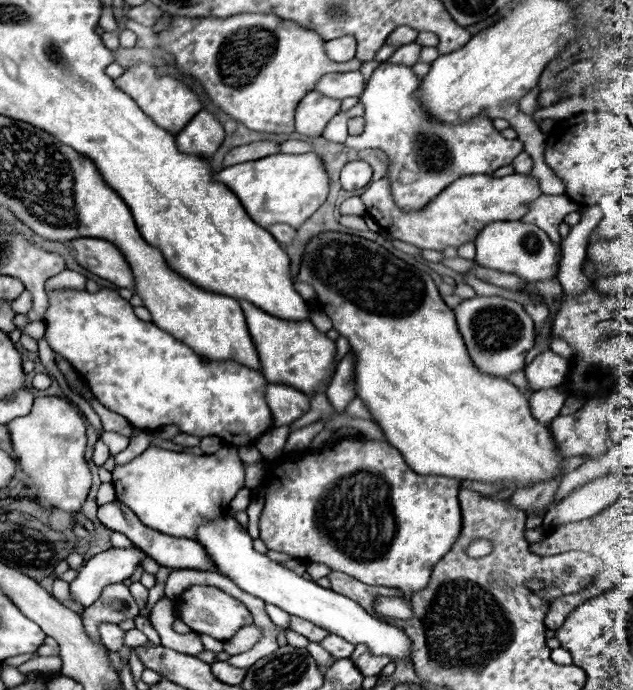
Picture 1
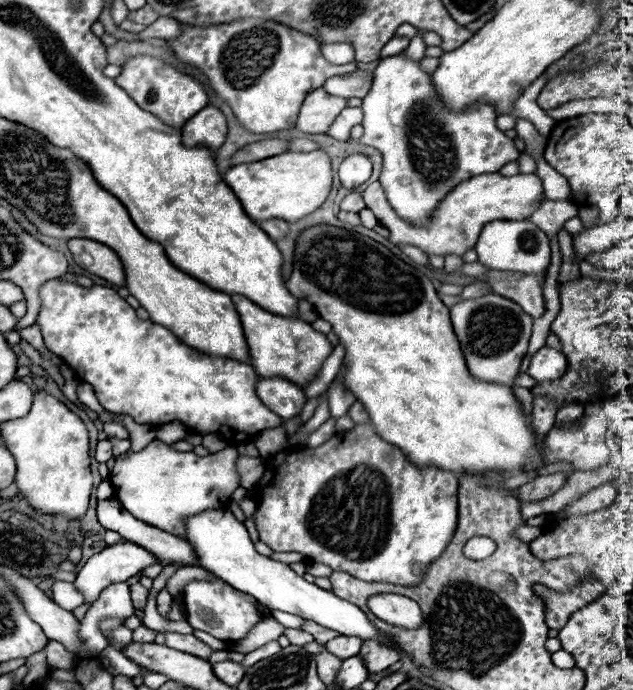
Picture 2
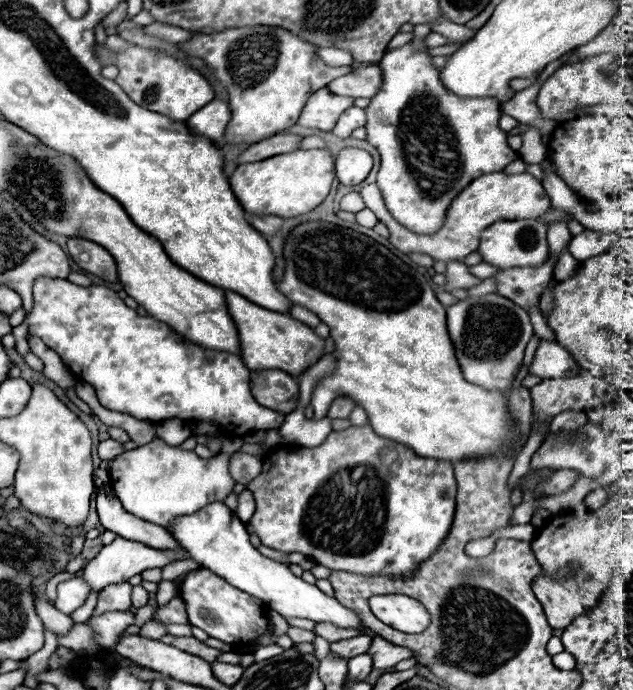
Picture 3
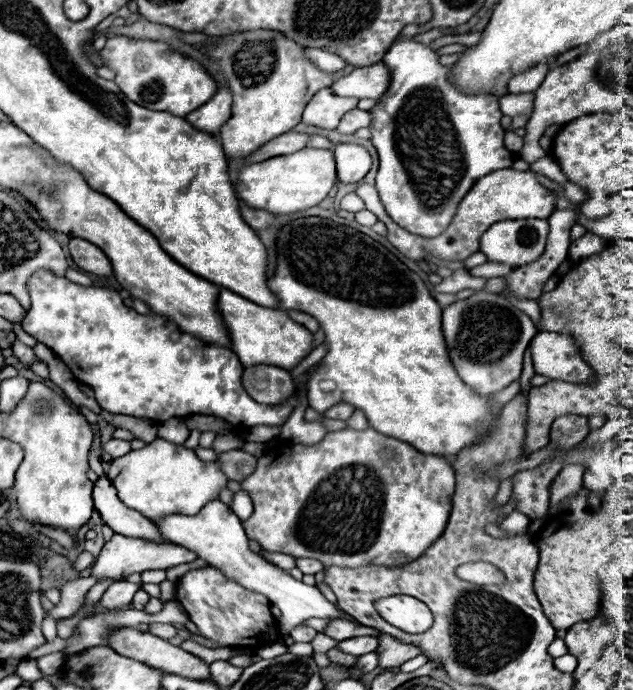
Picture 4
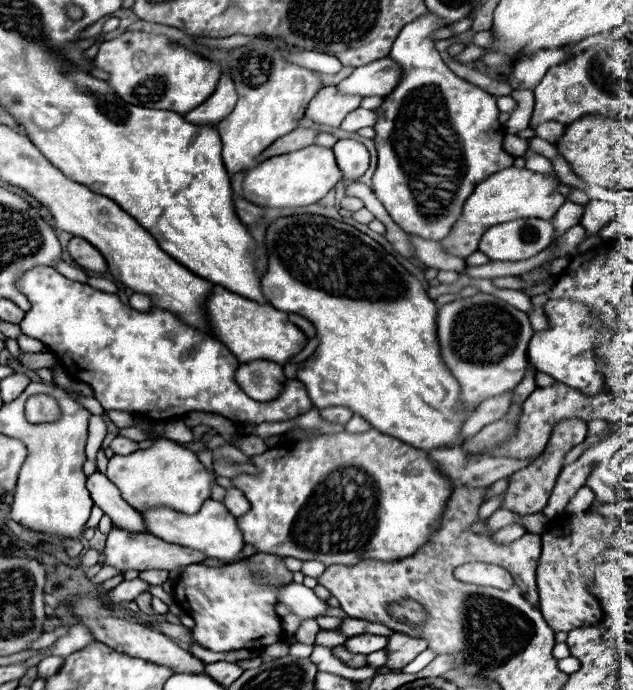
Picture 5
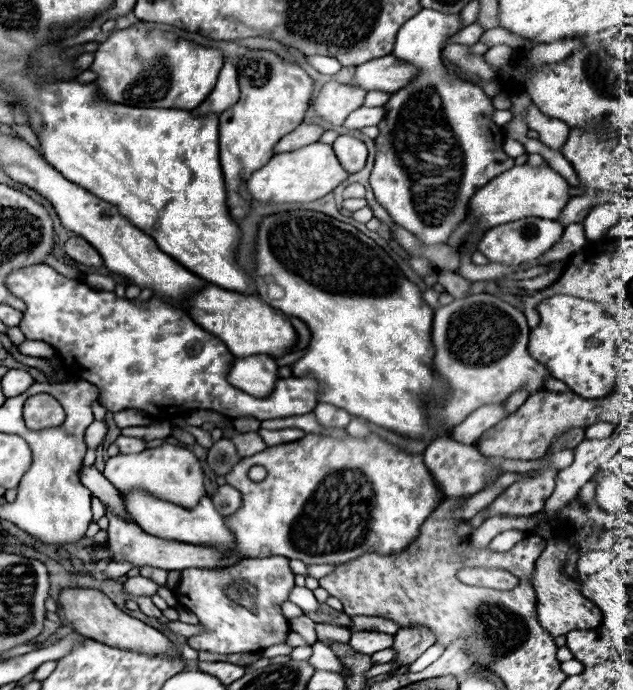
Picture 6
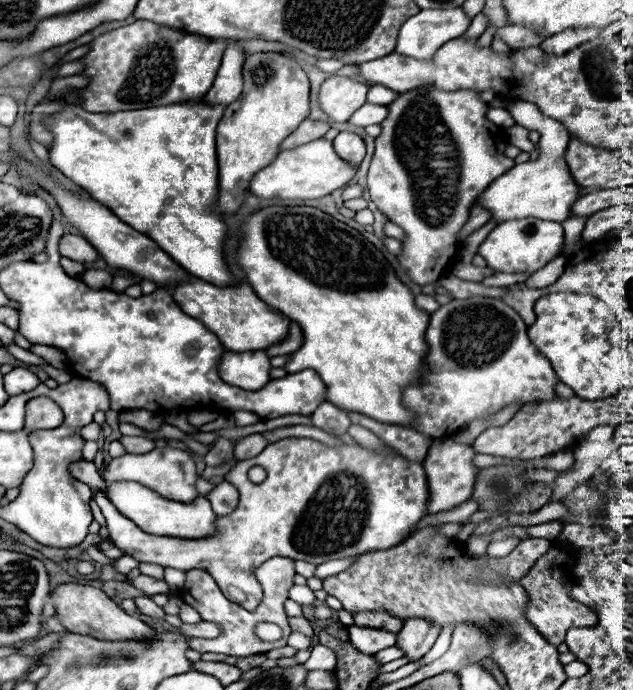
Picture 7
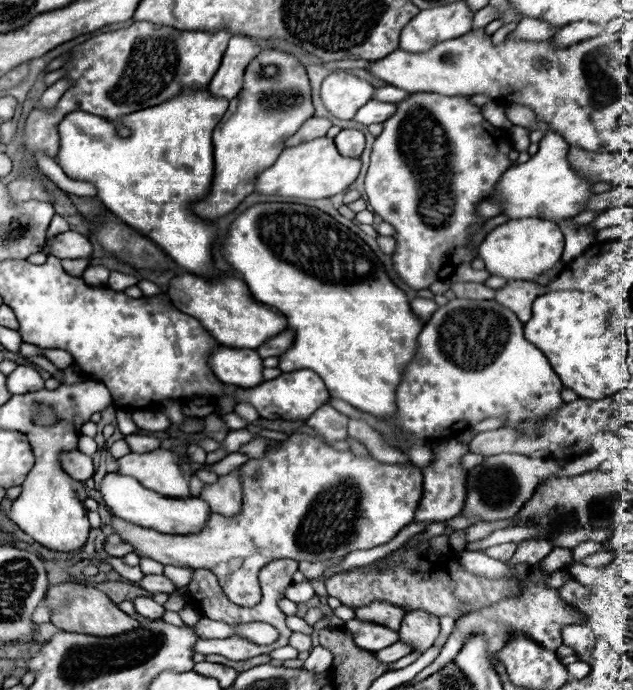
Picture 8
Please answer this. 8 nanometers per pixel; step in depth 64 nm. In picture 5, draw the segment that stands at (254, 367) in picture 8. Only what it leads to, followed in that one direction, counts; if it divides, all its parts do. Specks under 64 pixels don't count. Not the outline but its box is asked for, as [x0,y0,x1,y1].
[234,360,286,400]

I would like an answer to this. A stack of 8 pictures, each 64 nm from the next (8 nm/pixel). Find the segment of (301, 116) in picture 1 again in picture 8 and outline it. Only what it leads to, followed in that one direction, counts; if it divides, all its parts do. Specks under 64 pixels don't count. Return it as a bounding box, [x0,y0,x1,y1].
[322,70,374,120]

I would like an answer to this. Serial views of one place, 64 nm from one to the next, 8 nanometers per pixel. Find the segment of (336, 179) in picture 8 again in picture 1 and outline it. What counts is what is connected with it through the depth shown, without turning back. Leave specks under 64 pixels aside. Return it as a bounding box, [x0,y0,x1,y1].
[214,152,330,228]

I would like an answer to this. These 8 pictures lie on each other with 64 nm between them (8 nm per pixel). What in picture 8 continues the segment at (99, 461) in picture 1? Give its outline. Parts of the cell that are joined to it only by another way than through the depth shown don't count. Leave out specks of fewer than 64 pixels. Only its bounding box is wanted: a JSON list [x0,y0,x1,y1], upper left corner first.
[126,436,160,452]

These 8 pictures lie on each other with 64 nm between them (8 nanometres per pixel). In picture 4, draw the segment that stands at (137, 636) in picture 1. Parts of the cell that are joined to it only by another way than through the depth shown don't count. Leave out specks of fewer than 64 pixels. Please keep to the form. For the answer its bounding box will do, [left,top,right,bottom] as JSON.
[148,624,178,640]

